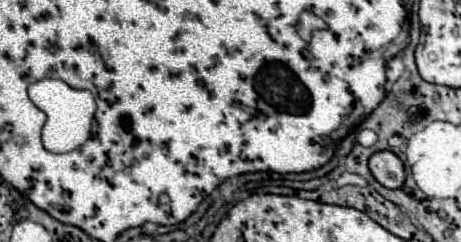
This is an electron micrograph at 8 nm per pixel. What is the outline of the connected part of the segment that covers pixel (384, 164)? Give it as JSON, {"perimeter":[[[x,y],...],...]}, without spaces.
{"perimeter":[[[392,151],[374,153],[368,161],[368,167],[380,185],[388,189],[400,189],[404,185],[404,163]]]}

